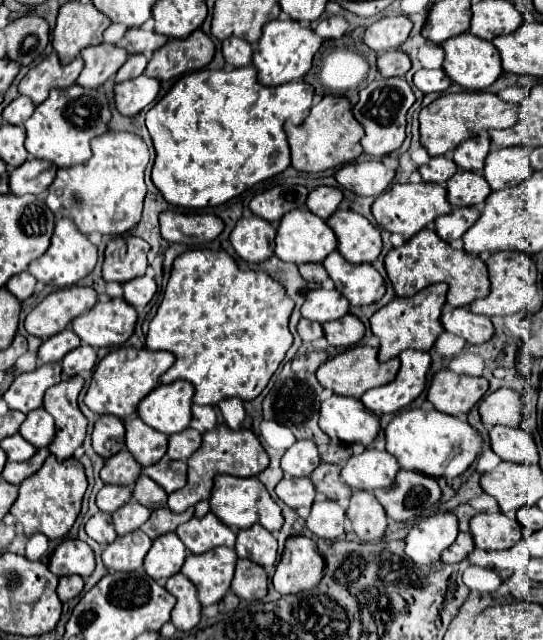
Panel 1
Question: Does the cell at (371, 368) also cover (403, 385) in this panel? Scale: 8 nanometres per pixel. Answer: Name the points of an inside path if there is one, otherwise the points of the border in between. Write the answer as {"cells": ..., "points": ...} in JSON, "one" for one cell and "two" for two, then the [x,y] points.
{"cells":"two","points":[[360,399],[367,391],[375,387],[381,387],[381,385],[387,385],[387,383],[395,380],[400,367],[400,359],[398,358]]}

